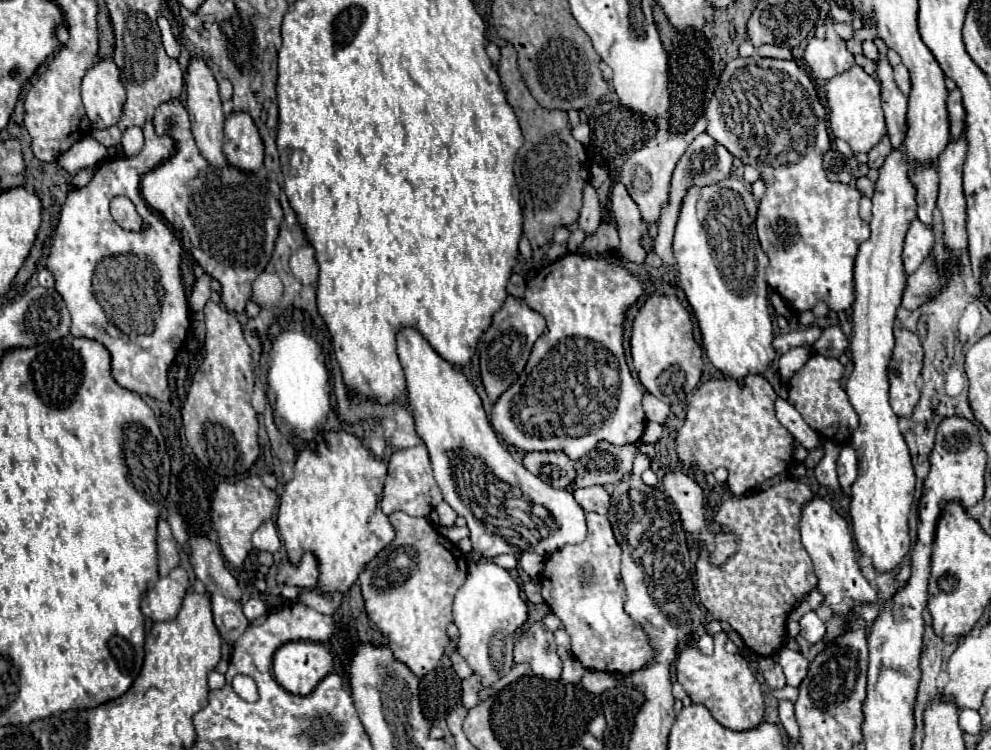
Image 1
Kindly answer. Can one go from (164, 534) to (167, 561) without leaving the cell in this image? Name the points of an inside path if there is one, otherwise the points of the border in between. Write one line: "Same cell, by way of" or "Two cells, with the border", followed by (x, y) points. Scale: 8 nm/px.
Same cell, by way of (166, 548)

